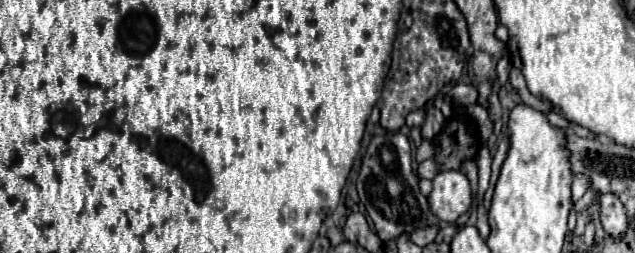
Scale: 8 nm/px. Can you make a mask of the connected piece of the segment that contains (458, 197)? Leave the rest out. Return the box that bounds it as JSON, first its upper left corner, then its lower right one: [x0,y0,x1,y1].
[428,171,472,223]

